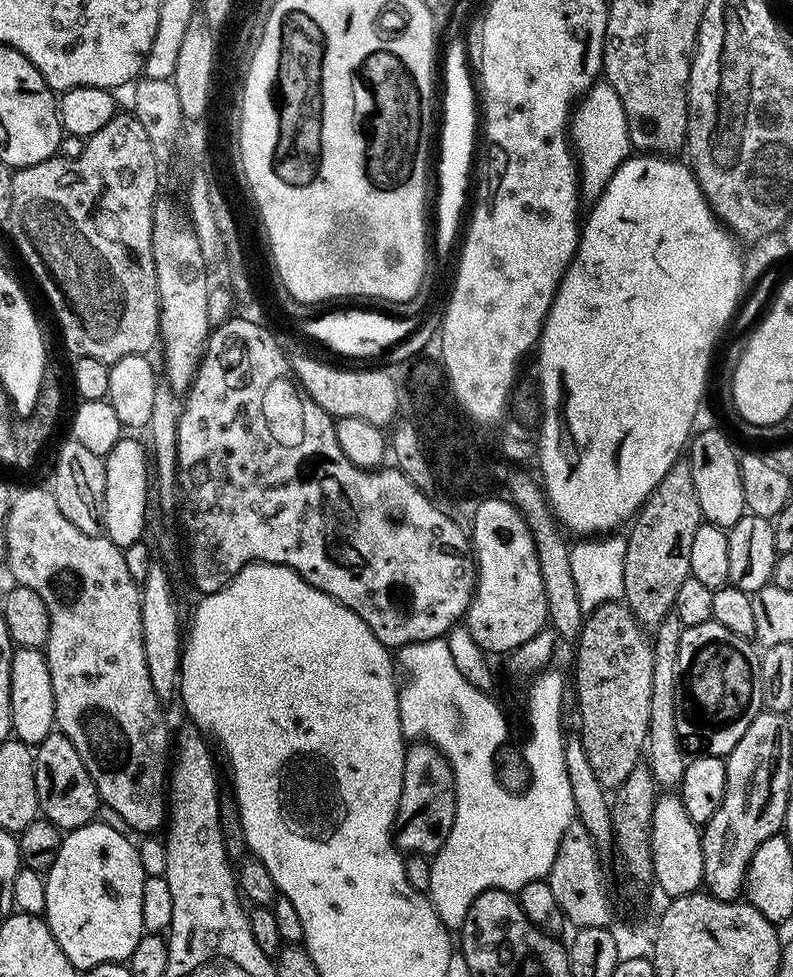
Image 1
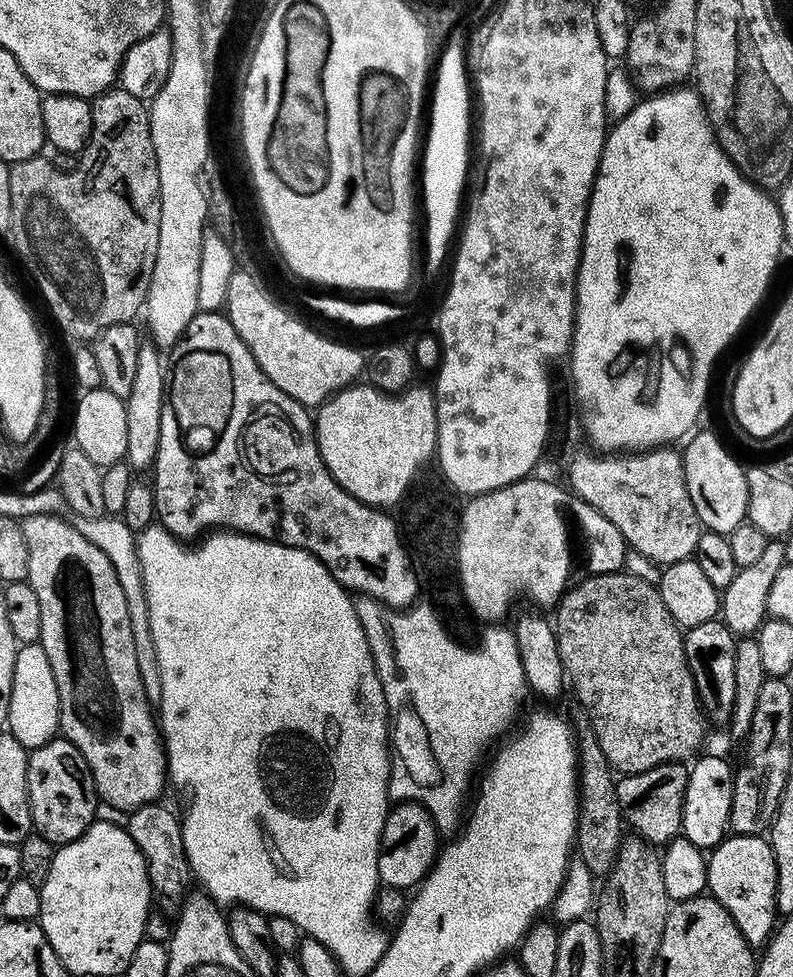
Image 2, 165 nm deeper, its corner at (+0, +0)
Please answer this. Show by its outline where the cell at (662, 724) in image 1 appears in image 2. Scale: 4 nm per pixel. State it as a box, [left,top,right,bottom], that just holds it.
[615,762,688,846]

